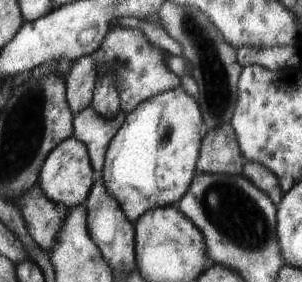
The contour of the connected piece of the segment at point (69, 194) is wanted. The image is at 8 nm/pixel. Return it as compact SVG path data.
M72 136L50 151L40 169L36 186L52 202L72 208L85 204L96 177L86 145Z

